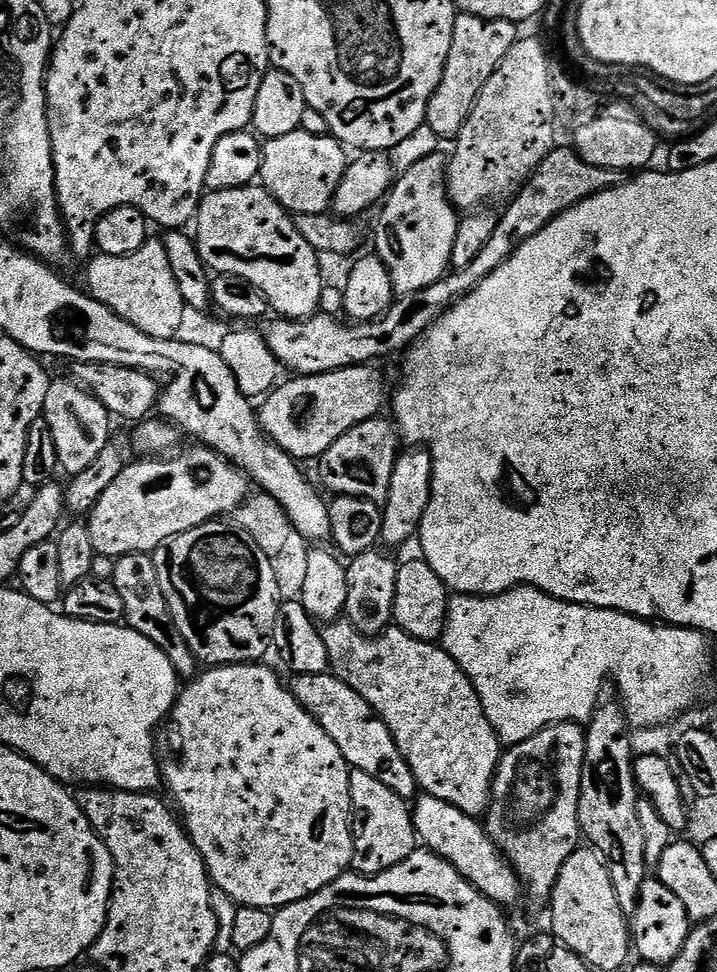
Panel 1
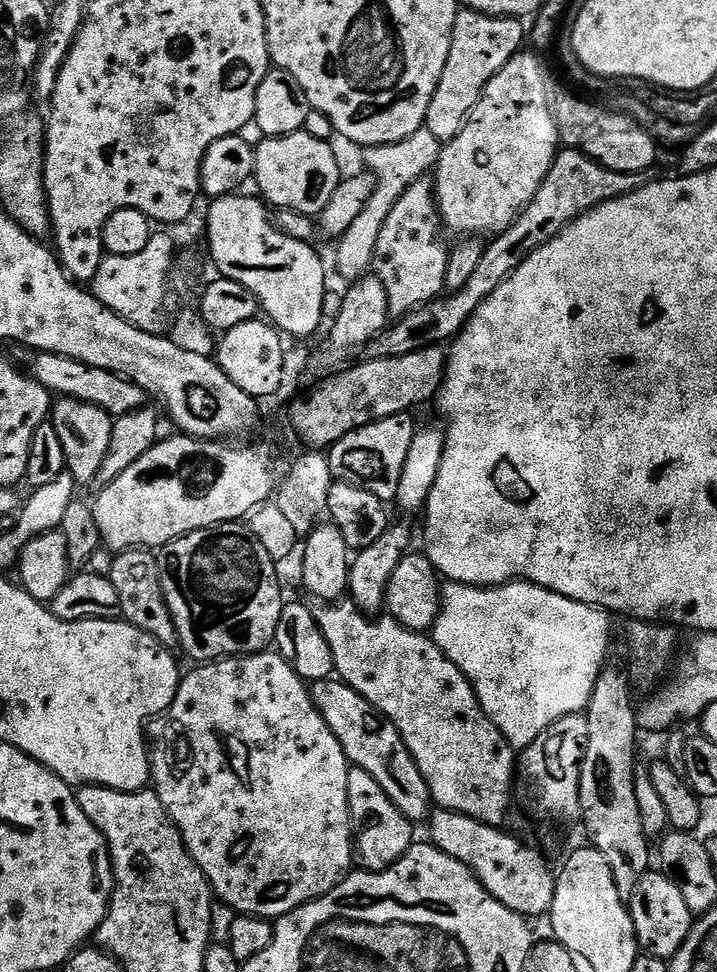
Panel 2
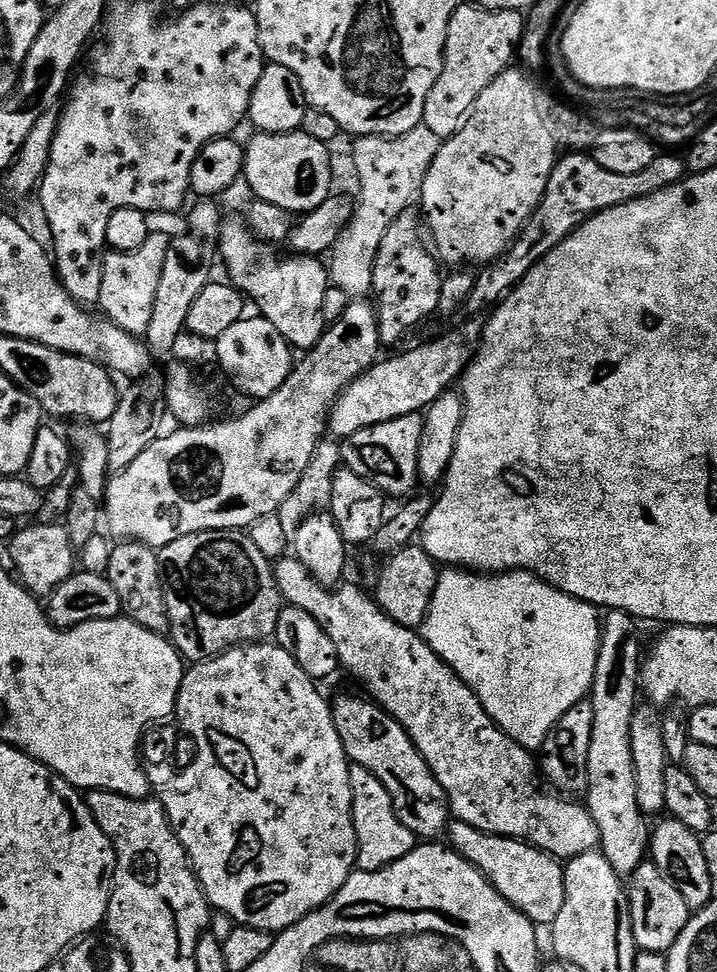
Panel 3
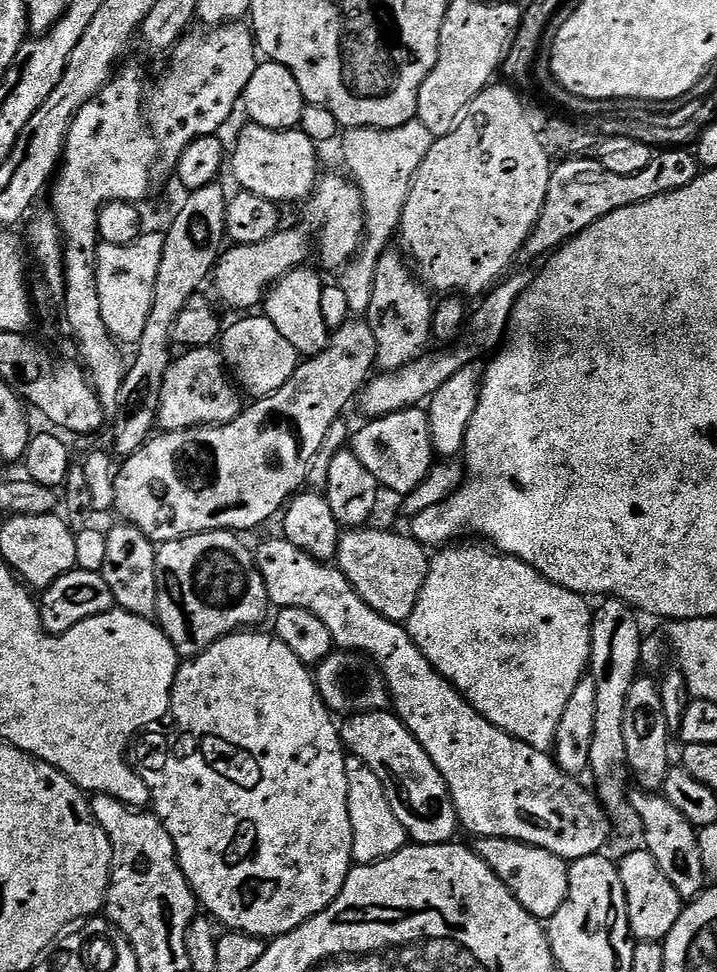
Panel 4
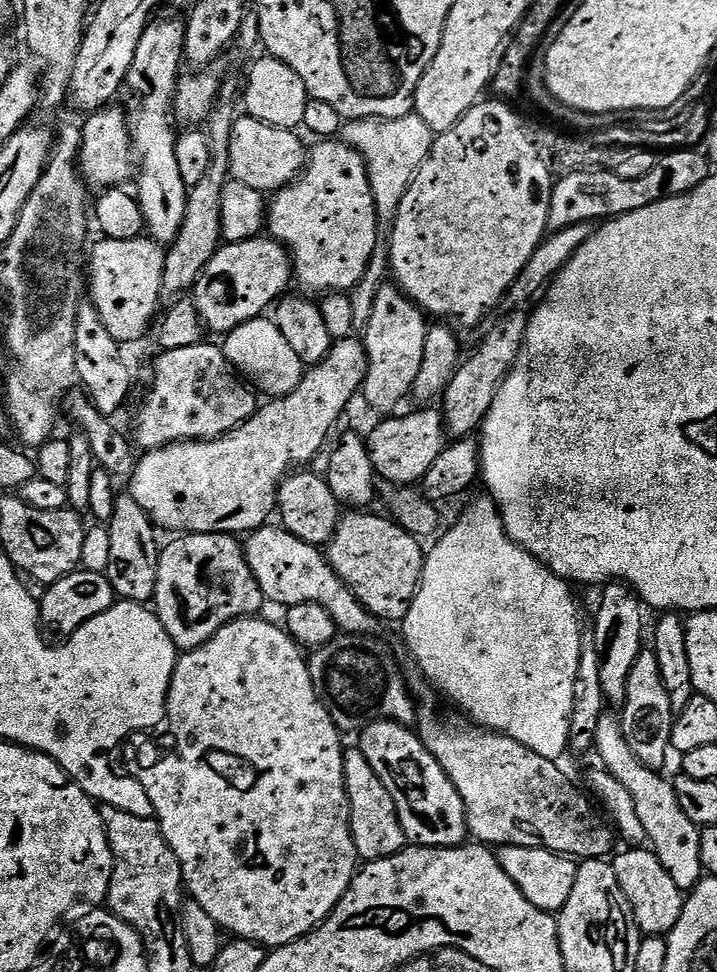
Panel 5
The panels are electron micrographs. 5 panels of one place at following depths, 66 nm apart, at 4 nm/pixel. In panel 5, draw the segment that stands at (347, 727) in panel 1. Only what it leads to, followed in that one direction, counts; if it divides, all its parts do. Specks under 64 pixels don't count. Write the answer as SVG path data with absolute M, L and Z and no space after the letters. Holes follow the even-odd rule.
M379 720L361 729L358 739L360 752L366 755L374 774L394 799L404 837L411 845L459 847L465 843L469 833L465 804L438 760L426 750L413 729L392 720Z

